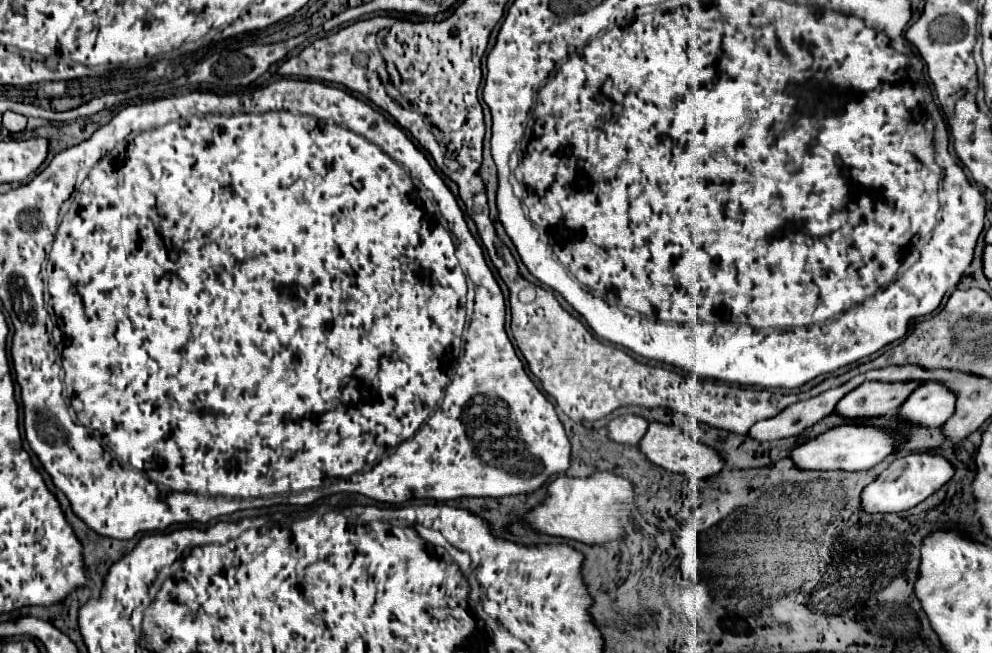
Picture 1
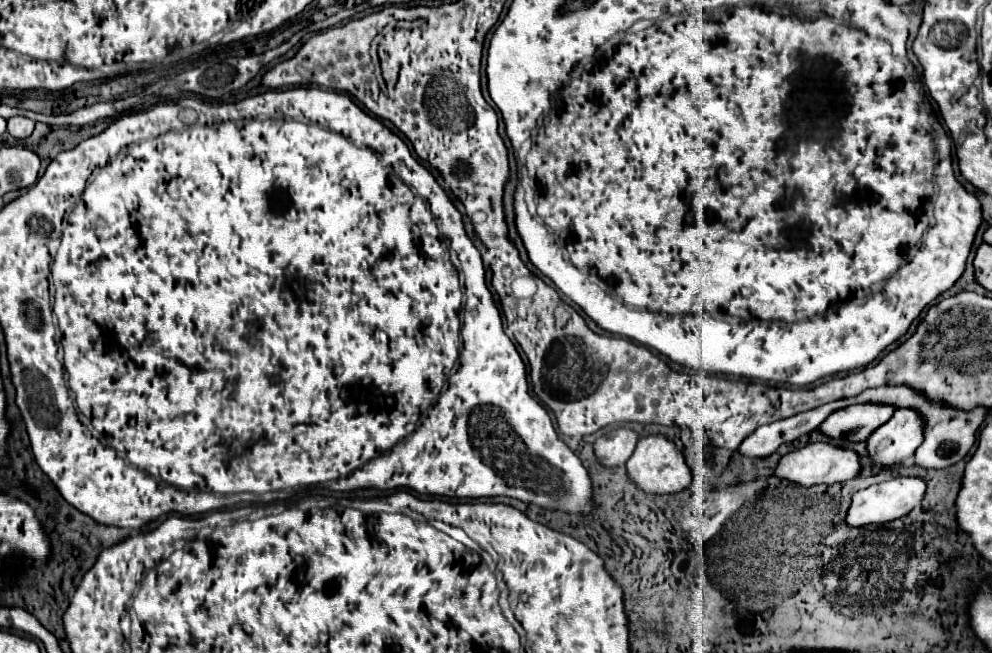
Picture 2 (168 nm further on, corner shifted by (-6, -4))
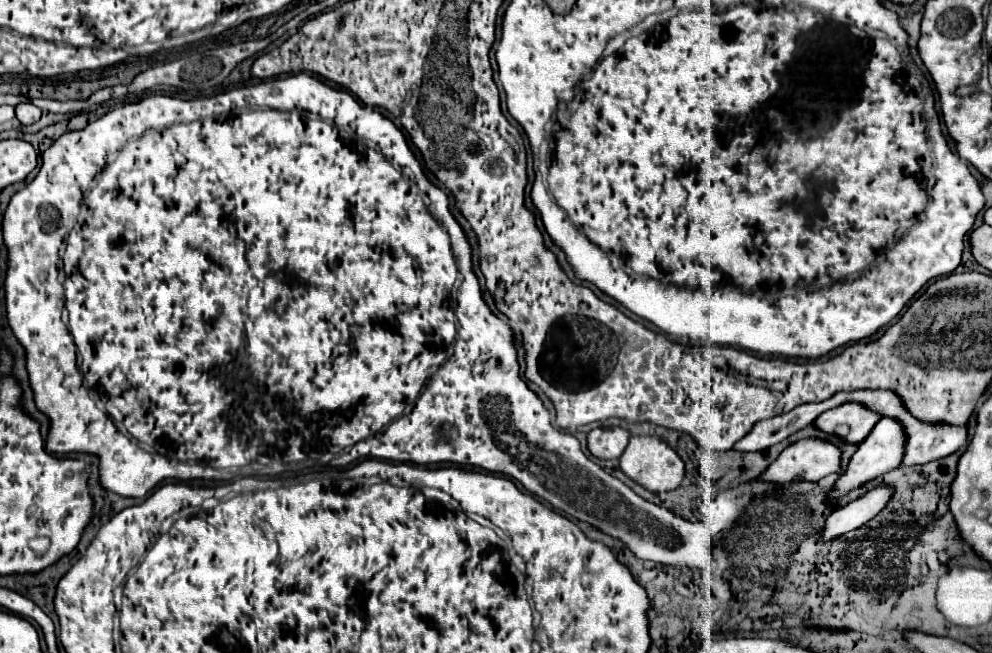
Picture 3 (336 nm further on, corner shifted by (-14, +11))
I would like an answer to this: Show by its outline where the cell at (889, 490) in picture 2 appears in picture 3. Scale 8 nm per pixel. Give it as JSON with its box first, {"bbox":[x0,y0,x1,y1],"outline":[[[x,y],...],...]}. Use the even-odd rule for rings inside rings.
{"bbox":[820,486,892,542],"outline":[[[880,486],[876,490],[870,490],[866,496],[842,506],[842,508],[836,508],[826,518],[820,540],[822,542],[834,540],[834,538],[838,538],[850,530],[862,528],[868,520],[872,520],[886,506],[886,502],[890,500],[890,494],[892,494],[890,488]]]}

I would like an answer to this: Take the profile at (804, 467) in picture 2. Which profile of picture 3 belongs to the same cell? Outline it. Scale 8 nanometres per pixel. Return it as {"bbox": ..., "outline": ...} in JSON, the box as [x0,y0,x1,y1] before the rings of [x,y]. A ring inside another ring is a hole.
{"bbox":[762,438,842,486],"outline":[[[806,438],[780,452],[780,456],[764,470],[762,482],[784,486],[794,480],[816,482],[832,472],[842,472],[840,450],[824,440]]]}

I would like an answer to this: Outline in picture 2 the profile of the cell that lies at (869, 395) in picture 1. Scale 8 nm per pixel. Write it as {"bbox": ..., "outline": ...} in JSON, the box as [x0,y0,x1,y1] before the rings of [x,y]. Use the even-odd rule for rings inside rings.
{"bbox":[820,403,896,441],"outline":[[[860,403],[850,405],[846,409],[834,411],[820,427],[820,431],[832,439],[848,437],[850,441],[864,441],[870,437],[874,429],[884,425],[892,415],[896,407],[890,407],[886,403]]]}

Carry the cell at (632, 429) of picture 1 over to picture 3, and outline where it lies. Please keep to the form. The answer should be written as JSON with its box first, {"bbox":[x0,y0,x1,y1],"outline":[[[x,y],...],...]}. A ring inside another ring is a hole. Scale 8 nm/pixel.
{"bbox":[588,426,630,460],"outline":[[[616,426],[616,428],[594,428],[588,432],[588,450],[594,458],[600,460],[612,460],[620,458],[624,448],[628,446],[630,434],[628,430]]]}

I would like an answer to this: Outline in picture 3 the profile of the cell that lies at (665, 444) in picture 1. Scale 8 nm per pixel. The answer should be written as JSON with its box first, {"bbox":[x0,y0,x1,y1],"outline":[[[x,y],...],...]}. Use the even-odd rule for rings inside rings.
{"bbox":[620,436,684,492],"outline":[[[632,436],[624,454],[620,456],[620,470],[650,492],[668,492],[684,480],[684,462],[680,456],[656,436]]]}

